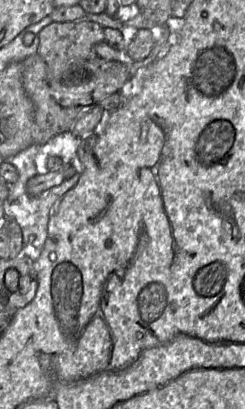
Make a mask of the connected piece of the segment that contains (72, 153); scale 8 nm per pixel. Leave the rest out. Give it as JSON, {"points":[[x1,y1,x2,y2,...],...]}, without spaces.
{"points":[[66,131,41,145,34,159,37,173,45,174,49,171,46,165,49,156,58,156,63,160,64,167,72,166,77,172,82,172,83,164,80,163,77,155,80,142,81,137,77,137,72,131]]}

